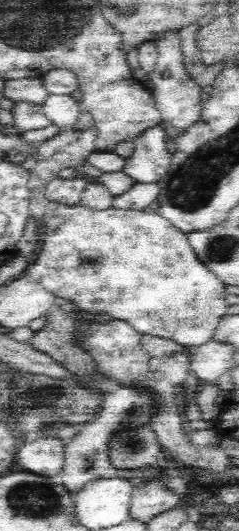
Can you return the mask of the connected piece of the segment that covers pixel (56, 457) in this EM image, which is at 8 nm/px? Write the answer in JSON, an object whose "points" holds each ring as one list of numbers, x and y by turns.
{"points":[[32,437,22,440,16,452,16,460,18,466,28,473,56,476,63,467,64,450,65,446,56,439]]}

